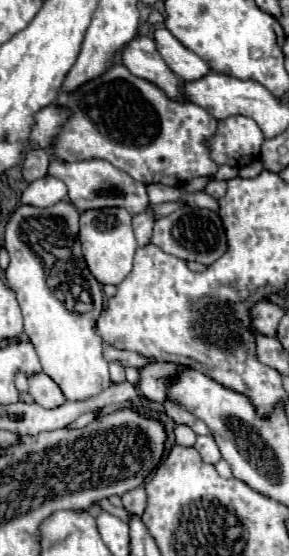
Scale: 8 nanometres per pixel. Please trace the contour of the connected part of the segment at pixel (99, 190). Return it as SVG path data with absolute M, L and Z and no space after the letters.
M52 160L48 166L48 174L54 178L62 178L62 182L68 188L68 198L70 202L80 210L92 210L92 208L108 208L108 206L120 206L126 208L132 216L140 214L148 206L148 194L146 186L142 182L136 182L130 178L126 172L120 168L112 166L106 160L82 160L82 162L58 162Z

